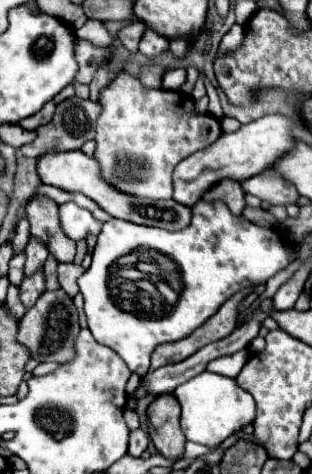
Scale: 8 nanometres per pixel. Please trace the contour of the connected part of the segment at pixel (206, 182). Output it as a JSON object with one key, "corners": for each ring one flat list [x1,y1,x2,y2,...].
{"corners":[[266,115,248,125,242,125,234,133,224,133,210,147,196,151,188,159,180,161,180,165,174,169,174,199,182,205,192,207,202,199,208,189,212,189,226,177,232,181,244,181,262,173,272,165,272,161,280,159,280,153,284,155,292,147,292,127,294,121,286,115]]}

